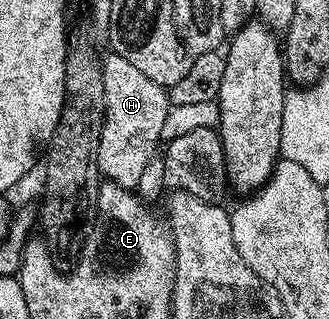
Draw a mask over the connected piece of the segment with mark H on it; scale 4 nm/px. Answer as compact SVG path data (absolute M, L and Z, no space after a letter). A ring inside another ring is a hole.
M111 51L103 55L101 61L106 109L99 142L98 168L102 174L114 178L119 188L134 190L140 182L140 174L144 174L144 157L151 151L151 144L161 139L164 118L168 118L172 105L167 89L156 86L156 82L152 82L152 78L145 76L141 70L136 70L128 58L120 58L120 54Z

